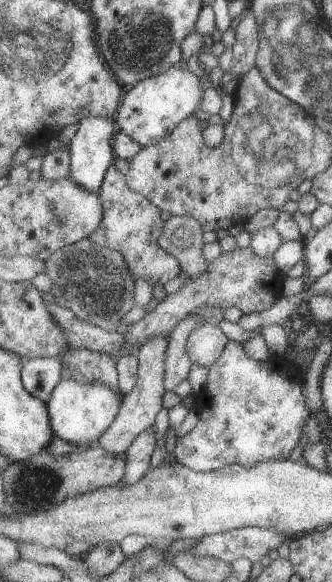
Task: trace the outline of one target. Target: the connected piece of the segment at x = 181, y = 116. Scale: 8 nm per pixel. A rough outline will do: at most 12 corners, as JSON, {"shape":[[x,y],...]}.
{"shape":[[190,63],[127,89],[117,124],[143,147],[200,110],[211,83]]}

